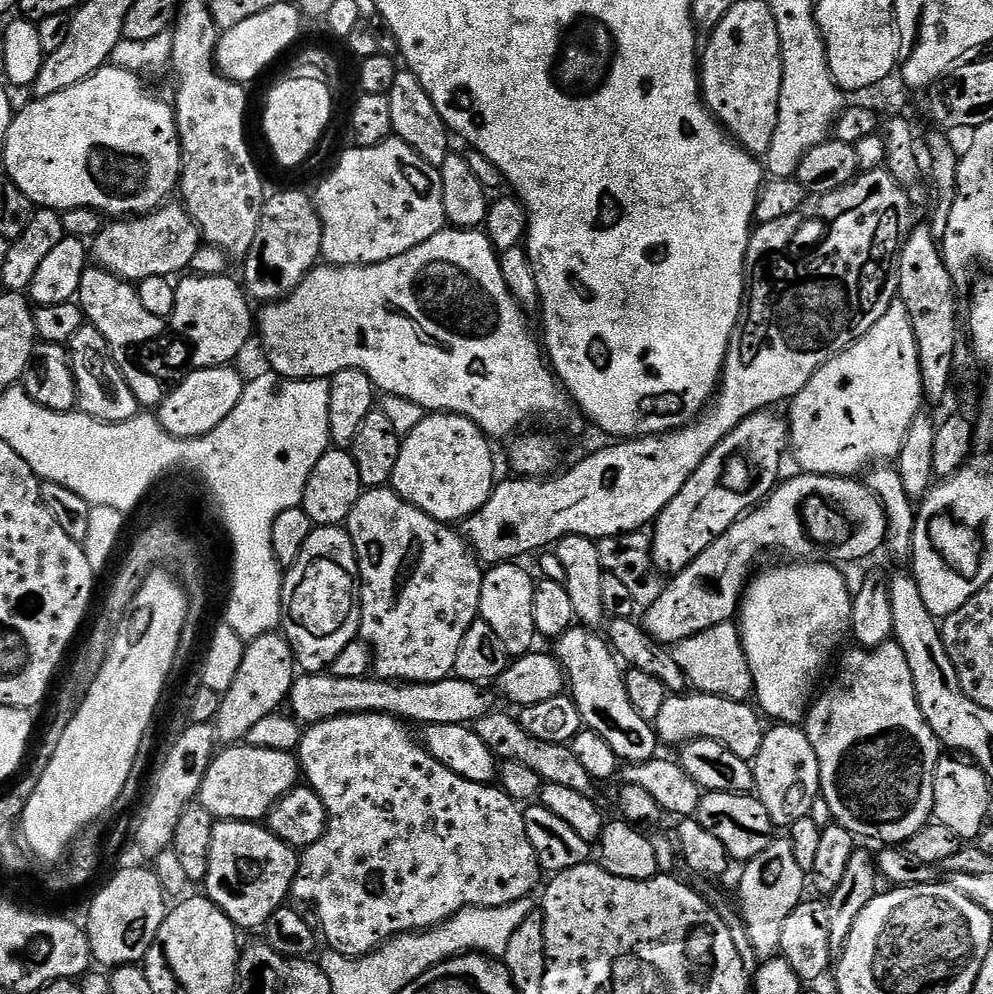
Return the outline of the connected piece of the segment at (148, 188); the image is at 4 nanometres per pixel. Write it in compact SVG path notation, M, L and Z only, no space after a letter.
M105 66L92 76L86 77L82 82L78 82L58 94L50 94L43 98L32 98L32 101L21 112L19 109L13 115L10 130L2 142L4 168L8 171L5 172L7 179L13 180L18 186L18 190L22 190L22 194L26 194L26 198L30 198L37 209L53 208L58 213L69 212L75 208L93 208L95 212L108 218L128 218L155 212L157 208L169 203L171 196L168 195L177 191L182 179L182 153L180 151L180 135L176 129L176 114L169 101L167 104L162 97L155 96L140 80L143 79L137 73Z

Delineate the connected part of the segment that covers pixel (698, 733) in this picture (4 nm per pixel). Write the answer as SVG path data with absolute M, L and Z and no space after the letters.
M688 690L683 694L669 694L658 713L654 727L656 739L661 745L683 746L695 740L713 740L726 746L730 754L738 754L738 758L749 762L755 761L766 731L761 713L751 703L732 701L728 697L697 690Z

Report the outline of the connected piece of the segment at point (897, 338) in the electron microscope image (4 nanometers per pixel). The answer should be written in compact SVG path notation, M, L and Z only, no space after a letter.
M901 302L889 303L886 314L882 314L882 318L878 318L878 322L874 322L874 326L870 326L870 330L858 342L854 342L846 350L842 350L834 358L830 358L826 363L817 370L814 378L810 378L810 382L806 382L806 386L796 397L790 402L792 408L786 415L787 423L790 425L790 448L794 453L796 451L796 460L801 464L805 473L813 472L819 476L847 476L856 478L861 475L869 466L875 465L877 462L892 462L900 455L902 450L902 442L906 442L906 434L910 430L910 426L914 422L914 418L921 412L922 404L920 398L925 397L924 383L920 377L920 359L918 358L918 342L914 338L914 326L911 324L910 314L907 308Z

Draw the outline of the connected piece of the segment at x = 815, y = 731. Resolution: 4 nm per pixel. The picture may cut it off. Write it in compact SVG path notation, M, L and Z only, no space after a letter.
M889 642L880 644L876 648L852 646L852 649L848 653L846 652L839 657L839 660L841 659L840 669L837 670L836 677L829 682L825 692L823 689L815 697L806 717L806 731L810 738L810 746L814 746L814 754L818 758L818 766L820 767L820 796L828 803L828 808L832 811L831 819L851 832L853 837L865 836L868 840L881 840L881 845L884 846L900 846L914 834L918 834L918 830L922 830L924 825L933 819L934 778L936 777L936 765L942 759L942 745L936 739L932 727L924 721L924 715L914 690L914 678L910 674L906 654L902 654L902 646Z

